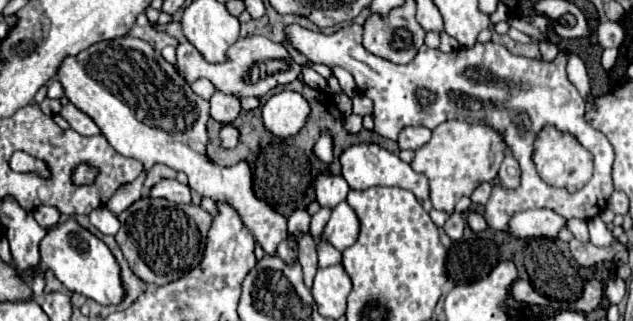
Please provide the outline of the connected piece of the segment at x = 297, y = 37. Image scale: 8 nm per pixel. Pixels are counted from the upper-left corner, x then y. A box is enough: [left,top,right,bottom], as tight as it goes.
[284,24,614,232]

